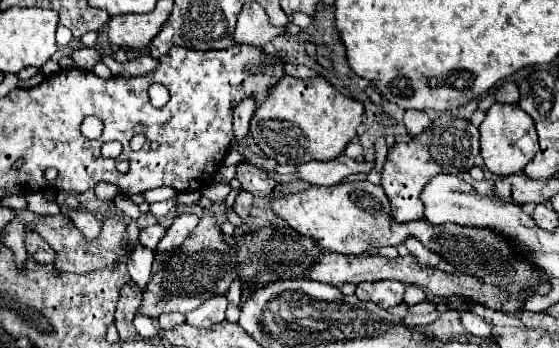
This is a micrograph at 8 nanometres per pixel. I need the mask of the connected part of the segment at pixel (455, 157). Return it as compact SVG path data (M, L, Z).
M446 113L438 117L432 127L418 135L412 143L396 143L396 147L388 153L388 161L382 171L382 187L392 205L392 221L406 223L422 219L424 205L420 203L420 191L426 187L426 183L438 173L458 175L464 169L474 167L478 153L478 129L470 121L450 117Z

